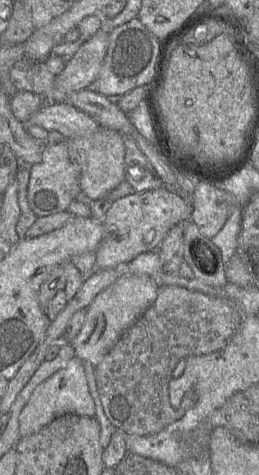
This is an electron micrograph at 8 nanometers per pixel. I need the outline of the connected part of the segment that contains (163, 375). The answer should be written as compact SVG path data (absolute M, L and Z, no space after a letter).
M160 286L154 303L95 366L96 385L110 423L127 434L156 434L180 415L172 407L169 382L177 362L222 349L239 328L239 312L228 299L178 286Z

